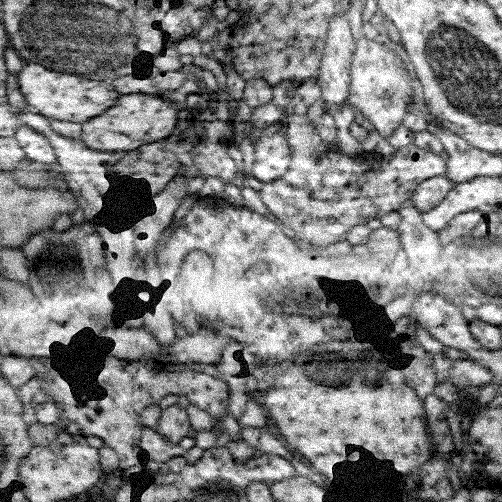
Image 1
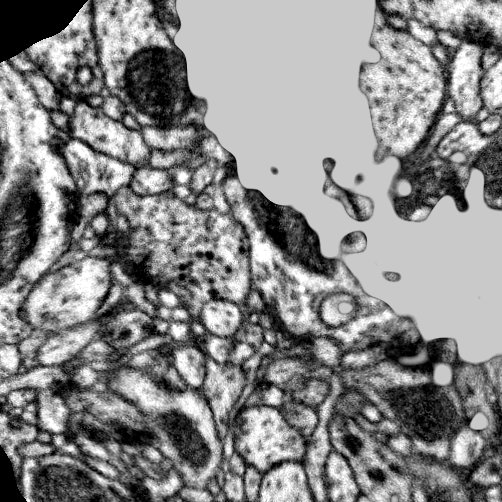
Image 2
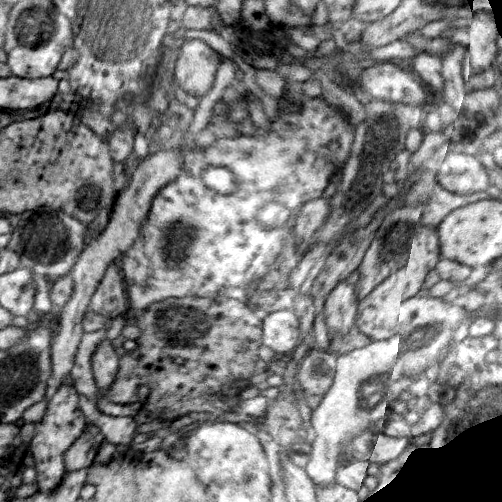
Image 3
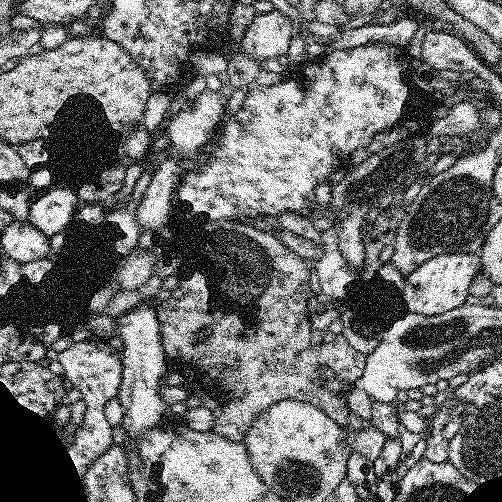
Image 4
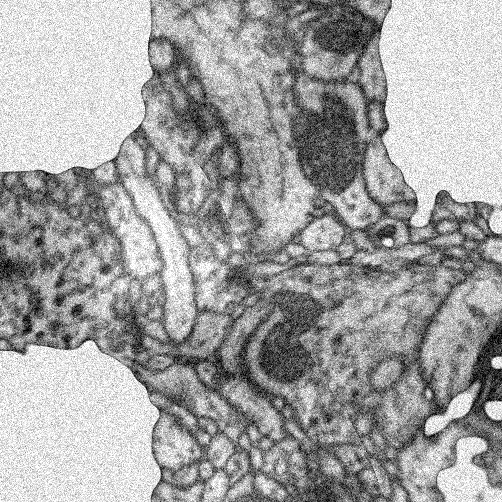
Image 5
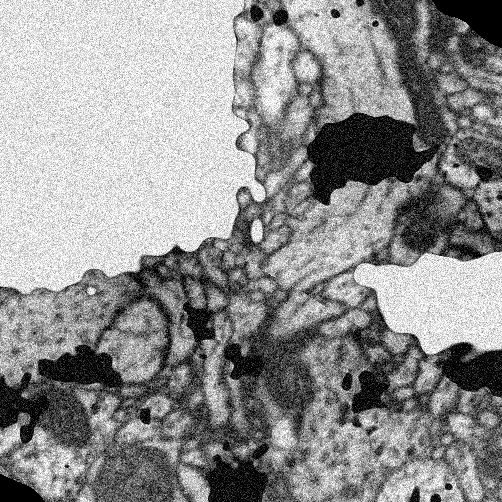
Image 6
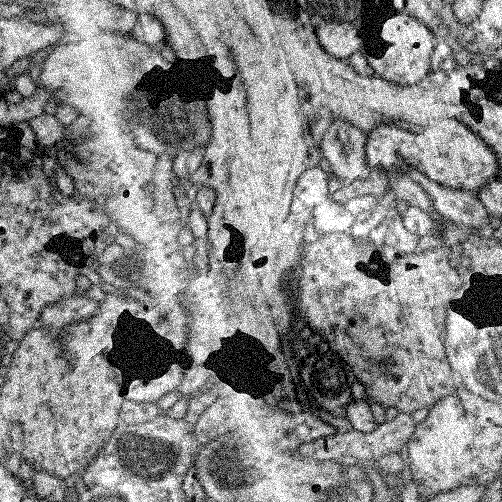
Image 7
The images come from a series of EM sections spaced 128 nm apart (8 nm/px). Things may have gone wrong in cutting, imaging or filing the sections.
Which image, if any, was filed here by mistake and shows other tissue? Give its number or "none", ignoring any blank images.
none

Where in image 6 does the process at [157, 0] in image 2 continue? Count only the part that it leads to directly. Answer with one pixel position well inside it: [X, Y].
[136, 486]

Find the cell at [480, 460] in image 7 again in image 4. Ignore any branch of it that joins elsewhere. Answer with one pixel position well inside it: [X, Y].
[203, 493]

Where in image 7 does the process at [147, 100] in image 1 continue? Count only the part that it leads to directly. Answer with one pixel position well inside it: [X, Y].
[440, 146]

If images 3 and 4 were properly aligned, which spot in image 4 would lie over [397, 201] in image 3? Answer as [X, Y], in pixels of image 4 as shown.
[451, 165]

